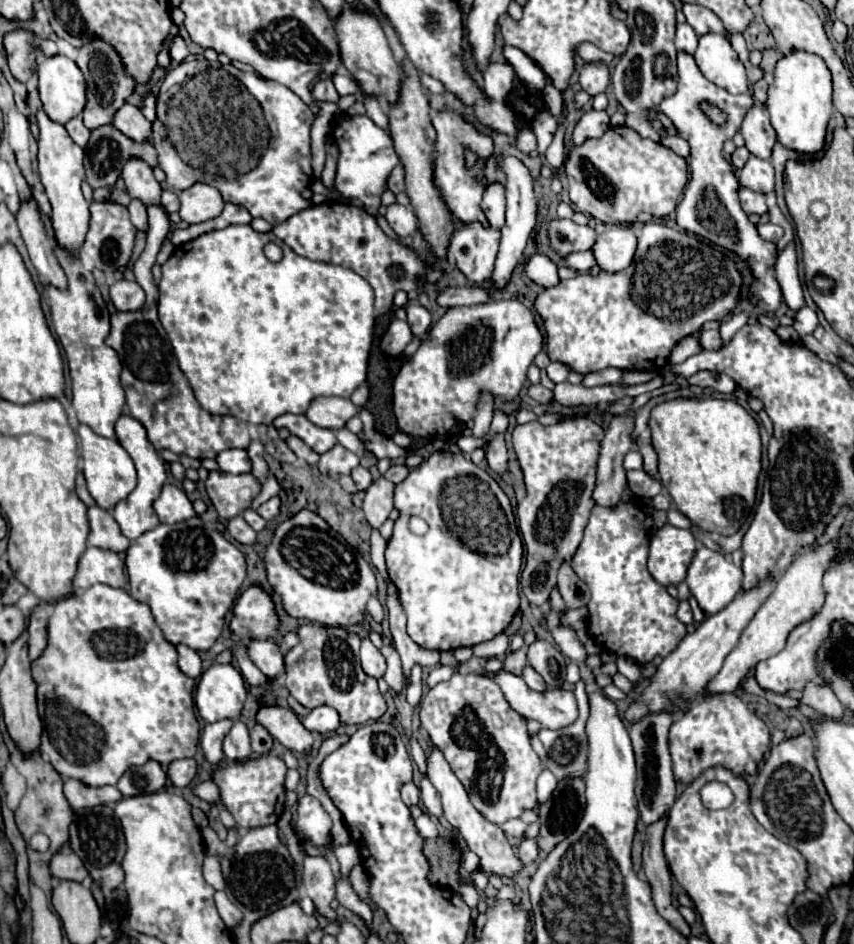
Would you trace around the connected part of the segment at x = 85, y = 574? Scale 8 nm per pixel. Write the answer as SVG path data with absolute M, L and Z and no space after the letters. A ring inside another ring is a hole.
M87 547L79 559L79 569L73 585L77 589L87 589L95 583L105 583L111 587L125 587L125 563L117 553L99 547Z

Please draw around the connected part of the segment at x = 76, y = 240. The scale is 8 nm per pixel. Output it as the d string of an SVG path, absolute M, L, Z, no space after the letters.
M29 91L27 95L27 105L31 109L35 109L35 119L39 125L39 151L37 151L37 165L39 165L39 179L45 187L45 195L49 197L49 203L53 207L51 213L51 221L55 227L55 237L57 243L65 249L77 251L77 247L83 245L85 241L85 233L89 229L89 203L85 201L83 193L81 193L81 183L85 177L85 169L83 169L83 149L69 137L69 133L65 131L63 125L53 123L39 101L39 93L37 91Z

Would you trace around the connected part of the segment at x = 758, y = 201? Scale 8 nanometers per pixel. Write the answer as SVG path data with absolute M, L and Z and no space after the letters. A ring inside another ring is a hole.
M747 187L739 189L739 199L741 199L741 207L745 213L767 213L767 203L765 203L765 195L759 191L749 191Z

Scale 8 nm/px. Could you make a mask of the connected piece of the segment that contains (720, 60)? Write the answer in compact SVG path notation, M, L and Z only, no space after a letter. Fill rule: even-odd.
M707 33L699 37L699 47L695 51L695 61L701 73L715 85L727 89L729 93L747 93L749 81L743 63L739 61L735 49L721 33Z

